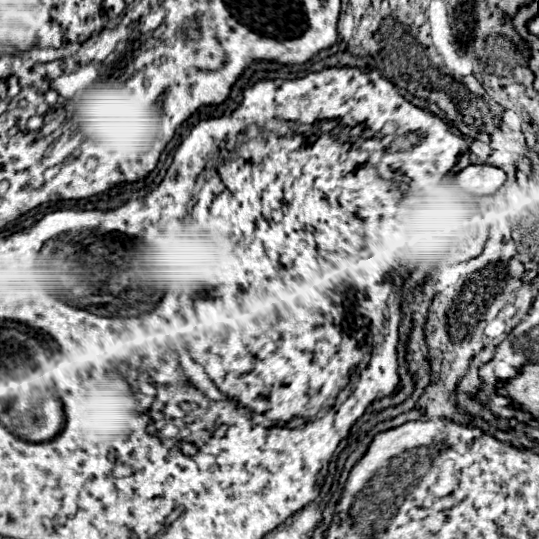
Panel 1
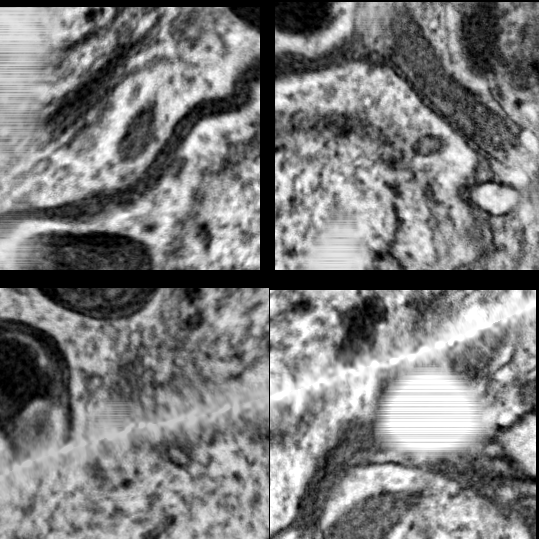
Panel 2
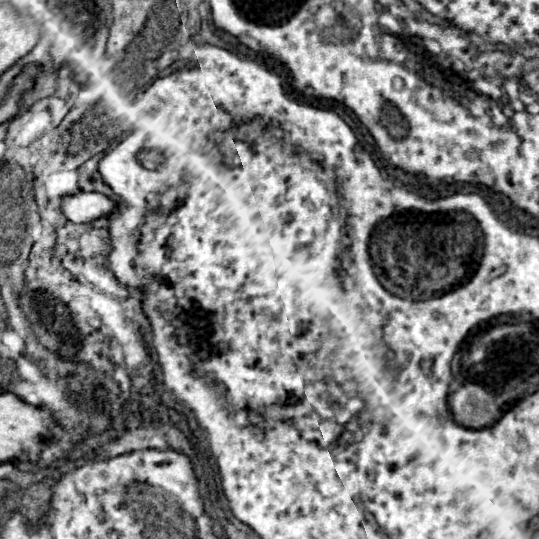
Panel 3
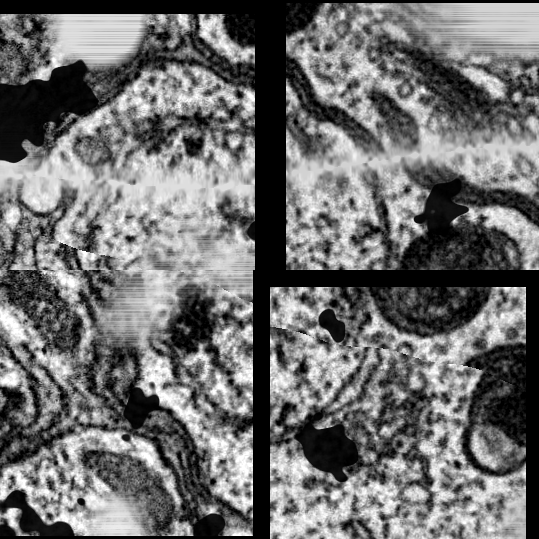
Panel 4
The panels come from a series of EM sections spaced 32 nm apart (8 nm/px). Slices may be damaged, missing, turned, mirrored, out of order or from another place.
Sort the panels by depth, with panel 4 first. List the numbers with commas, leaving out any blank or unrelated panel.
4, 1, 2, 3

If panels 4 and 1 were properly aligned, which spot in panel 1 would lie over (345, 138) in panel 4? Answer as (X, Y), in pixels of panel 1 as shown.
(197, 133)

